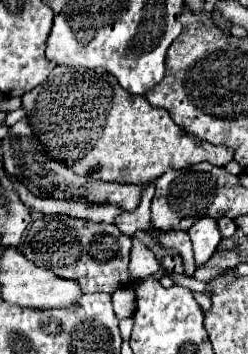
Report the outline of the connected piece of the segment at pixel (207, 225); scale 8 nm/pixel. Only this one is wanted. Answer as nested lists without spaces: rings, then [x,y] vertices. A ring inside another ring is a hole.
[[[201,217],[193,223],[193,227],[187,231],[191,241],[193,241],[193,253],[195,253],[195,265],[205,265],[207,259],[213,255],[217,249],[221,235],[217,231],[215,219],[211,217]]]

